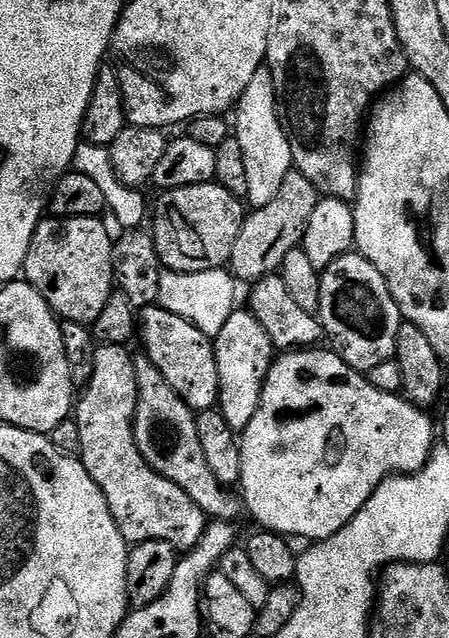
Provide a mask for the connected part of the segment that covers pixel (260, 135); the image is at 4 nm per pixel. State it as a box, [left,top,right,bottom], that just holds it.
[234,66,294,209]

